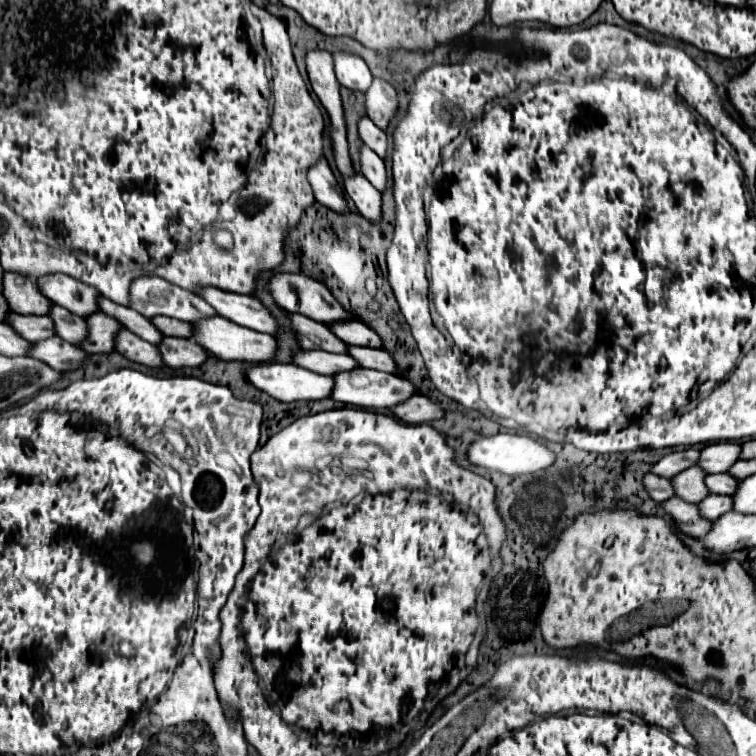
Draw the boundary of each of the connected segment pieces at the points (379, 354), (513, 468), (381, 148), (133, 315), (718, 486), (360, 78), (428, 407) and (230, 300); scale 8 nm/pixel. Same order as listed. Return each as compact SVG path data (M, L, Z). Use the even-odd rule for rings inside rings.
M347 346L347 354L355 360L359 360L359 366L373 368L373 370L383 370L383 372L395 372L395 362L387 352L381 348L363 348L363 346Z
M505 432L495 434L495 436L481 436L479 440L471 442L467 456L469 456L469 462L473 466L481 466L489 472L501 472L501 474L507 474L507 476L539 472L539 470L547 468L549 464L553 464L553 458L555 458L555 454L549 448L545 448L543 444L533 440L531 436L505 434Z
M361 116L359 122L357 122L357 128L359 128L359 138L363 142L369 144L369 148L379 154L381 158L385 158L385 152L387 152L387 136L381 128L377 128L367 116Z
M99 298L99 306L101 306L99 308L101 312L105 312L105 314L113 316L115 320L123 322L123 326L127 330L131 330L133 334L137 334L139 338L143 338L143 340L147 340L151 344L155 344L155 342L159 342L159 338L163 338L163 334L157 332L157 328L151 328L149 320L145 316L141 316L139 312L135 312L135 310L131 310L127 306L119 306L115 302L109 302L107 298Z
M709 474L705 478L705 486L713 494L731 494L731 492L735 492L735 484L737 484L737 480L727 474Z
M337 50L333 52L333 62L335 62L335 74L337 80L351 90L365 92L367 84L371 84L373 76L365 64L365 60L353 52Z
M413 394L413 396L409 396L409 400L391 406L389 412L407 424L433 422L443 416L443 410L435 402L431 402L429 398L425 398L421 394Z
M215 286L195 288L195 294L203 298L207 304L211 304L219 316L239 326L245 326L257 332L267 332L267 334L277 332L277 322L271 318L267 308L253 296L225 292Z

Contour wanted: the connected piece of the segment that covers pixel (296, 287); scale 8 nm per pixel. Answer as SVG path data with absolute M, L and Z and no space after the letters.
M275 274L267 288L275 304L287 312L297 312L323 324L351 318L351 314L343 312L341 304L331 296L331 292L327 292L325 286L309 276Z

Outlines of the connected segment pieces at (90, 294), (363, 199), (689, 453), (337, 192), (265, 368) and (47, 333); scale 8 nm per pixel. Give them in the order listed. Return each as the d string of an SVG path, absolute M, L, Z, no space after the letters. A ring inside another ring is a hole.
M43 274L33 280L45 298L67 308L69 312L75 312L77 316L89 316L97 310L99 292L95 292L95 288L85 288L85 284L71 280L71 276Z
M351 174L351 176L341 176L343 178L343 188L349 194L349 198L355 202L357 210L367 218L367 220L381 220L381 192L375 190L365 176Z
M679 450L679 452L671 452L667 456L663 456L653 468L651 472L655 472L657 476L661 478L671 478L675 474L679 474L681 470L689 468L689 466L695 466L695 460L699 456L699 450Z
M321 158L317 164L313 164L307 170L307 180L309 180L313 196L319 204L323 204L327 208L335 208L335 212L345 212L347 210L343 190L339 188L339 184L337 184L329 164L325 162L325 158Z
M263 362L245 370L245 378L281 402L321 400L331 392L331 376L321 376L295 364Z
M7 314L5 316L7 322L21 338L25 338L27 342L35 342L35 340L45 340L51 338L51 320L47 320L47 316L23 316L23 314Z

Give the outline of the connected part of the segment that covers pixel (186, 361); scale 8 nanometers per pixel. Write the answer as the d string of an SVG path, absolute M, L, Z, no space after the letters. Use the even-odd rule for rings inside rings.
M165 336L159 344L159 354L163 356L163 364L169 368L185 368L185 366L199 366L205 362L207 352L191 344L191 338L171 338Z

